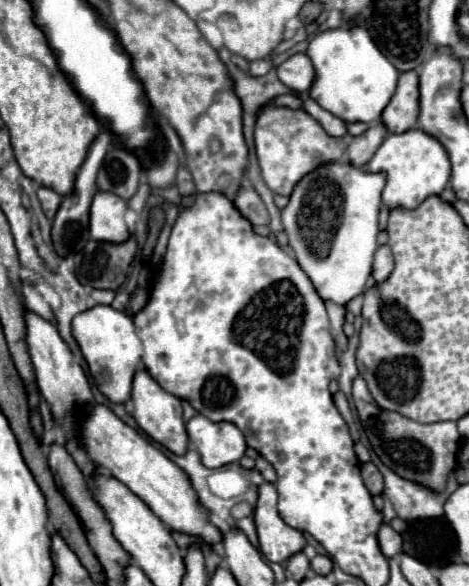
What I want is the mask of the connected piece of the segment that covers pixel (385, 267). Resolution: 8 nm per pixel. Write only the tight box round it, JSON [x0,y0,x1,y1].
[373,245,393,283]

